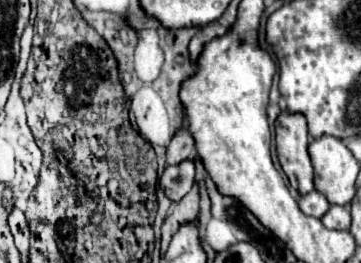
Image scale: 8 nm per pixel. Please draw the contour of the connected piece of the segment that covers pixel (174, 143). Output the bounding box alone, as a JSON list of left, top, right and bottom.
[166,125,196,165]

